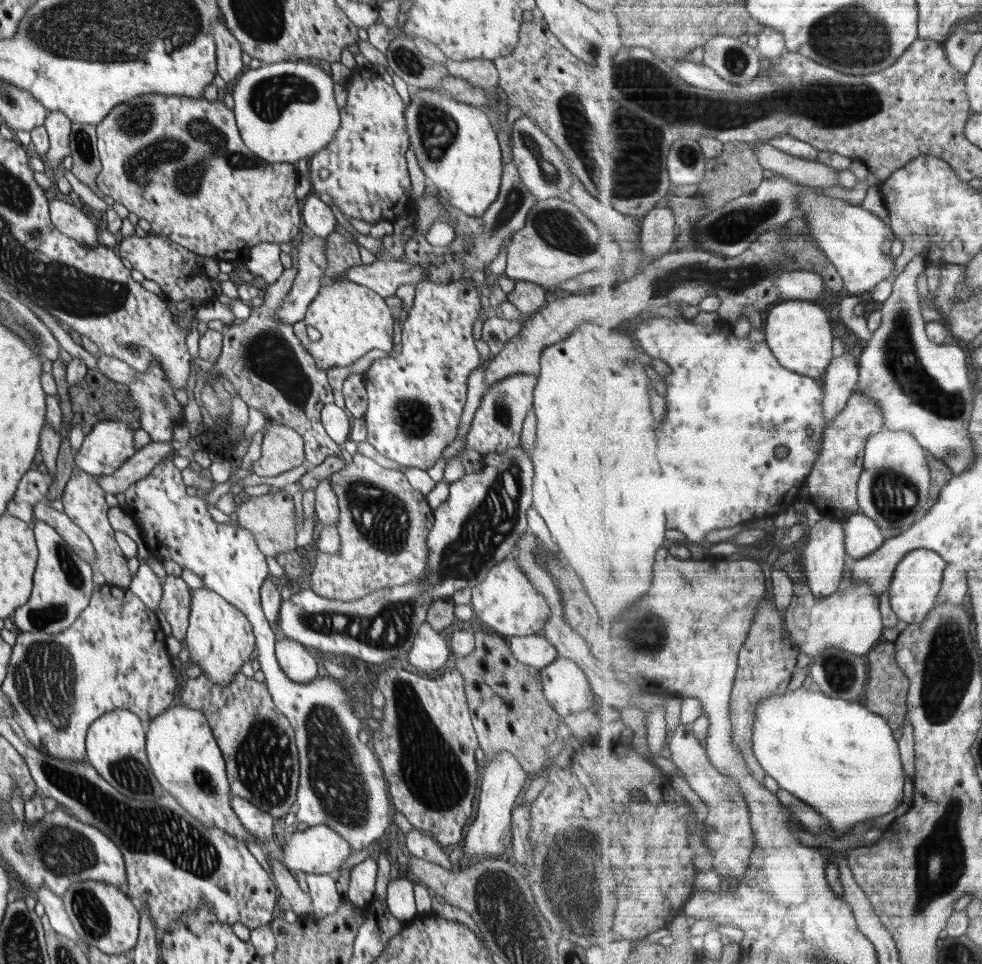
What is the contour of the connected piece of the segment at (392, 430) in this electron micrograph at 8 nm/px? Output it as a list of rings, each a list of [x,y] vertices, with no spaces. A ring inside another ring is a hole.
[[[468,277],[448,284],[436,284],[422,279],[414,284],[414,305],[402,324],[400,354],[392,354],[372,362],[363,375],[367,392],[367,408],[363,416],[367,441],[386,458],[404,468],[428,471],[436,464],[444,449],[454,442],[464,405],[466,405],[468,377],[484,360],[476,349],[472,334],[474,321],[480,316],[482,292]]]

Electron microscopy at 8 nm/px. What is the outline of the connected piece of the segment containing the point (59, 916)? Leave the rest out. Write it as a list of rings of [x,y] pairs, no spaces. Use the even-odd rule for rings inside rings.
[[[40,887],[36,893],[37,900],[44,905],[50,926],[58,934],[72,938],[72,941],[80,941],[81,936],[75,931],[70,917],[67,916],[62,898],[46,887]]]

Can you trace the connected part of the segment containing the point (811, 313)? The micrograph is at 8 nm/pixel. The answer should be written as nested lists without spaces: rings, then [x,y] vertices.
[[[790,300],[775,306],[766,320],[766,334],[770,347],[778,359],[791,370],[799,374],[810,375],[819,380],[834,363],[834,326],[826,308],[811,300]]]

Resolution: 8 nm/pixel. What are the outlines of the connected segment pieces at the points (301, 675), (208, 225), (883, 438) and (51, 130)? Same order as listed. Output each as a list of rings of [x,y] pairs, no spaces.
[[[278,638],[275,653],[280,668],[288,678],[299,683],[309,683],[318,678],[317,655],[291,638]]]
[[[140,94],[130,100],[115,106],[102,122],[96,125],[96,150],[102,163],[96,184],[105,196],[111,196],[116,202],[123,204],[139,218],[145,218],[151,224],[151,232],[162,237],[168,237],[172,242],[199,254],[201,257],[210,256],[217,261],[243,261],[249,258],[249,251],[260,243],[288,244],[297,243],[297,239],[304,231],[302,217],[300,217],[300,201],[296,197],[296,182],[299,171],[292,163],[271,163],[255,158],[246,143],[240,137],[236,126],[235,114],[232,109],[218,100],[211,101],[202,98],[190,98],[177,94]]]
[[[882,430],[869,440],[866,455],[866,472],[860,481],[860,499],[863,512],[875,518],[887,531],[900,532],[909,528],[913,521],[924,516],[927,502],[934,488],[933,471],[930,467],[930,450],[908,430]]]
[[[50,111],[44,121],[44,128],[50,137],[50,148],[42,156],[48,172],[52,172],[70,153],[70,129],[73,122],[62,111]]]

